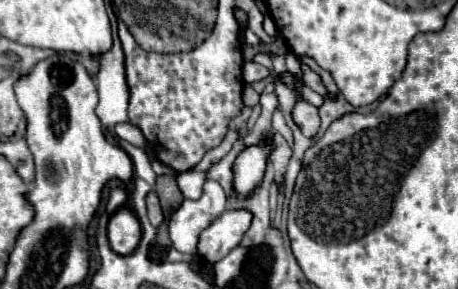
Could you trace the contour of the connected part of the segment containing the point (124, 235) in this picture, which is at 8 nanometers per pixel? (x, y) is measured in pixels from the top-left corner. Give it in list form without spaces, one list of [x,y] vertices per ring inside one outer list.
[[[124,206],[116,214],[110,216],[108,222],[108,240],[114,252],[132,254],[140,242],[140,222],[136,214]]]

